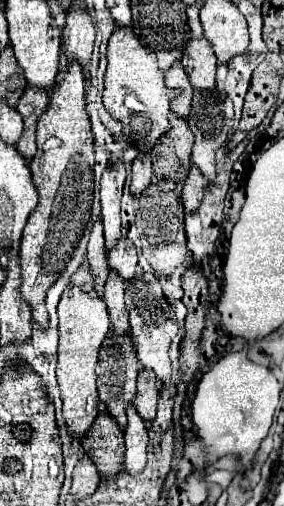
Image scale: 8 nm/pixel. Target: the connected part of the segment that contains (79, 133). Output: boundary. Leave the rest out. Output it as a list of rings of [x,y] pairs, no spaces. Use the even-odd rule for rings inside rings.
[[[67,60],[61,70],[61,82],[49,90],[49,104],[37,122],[37,152],[29,160],[33,182],[39,190],[39,204],[29,214],[21,236],[21,294],[29,302],[33,320],[47,326],[45,294],[59,278],[67,264],[67,246],[73,246],[73,236],[89,222],[93,204],[93,134],[85,110],[85,78],[77,60]]]

